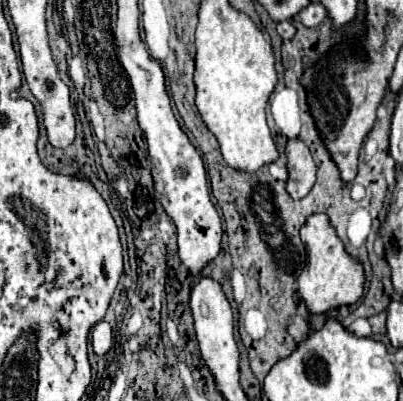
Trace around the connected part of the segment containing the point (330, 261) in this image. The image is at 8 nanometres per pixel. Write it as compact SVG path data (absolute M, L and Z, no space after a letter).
M313 214L301 228L301 240L307 246L307 264L297 278L297 292L301 302L307 304L309 312L313 314L323 314L331 308L339 306L351 306L355 304L365 286L365 270L363 264L347 254L343 242L339 240L335 228L329 222L327 214Z

